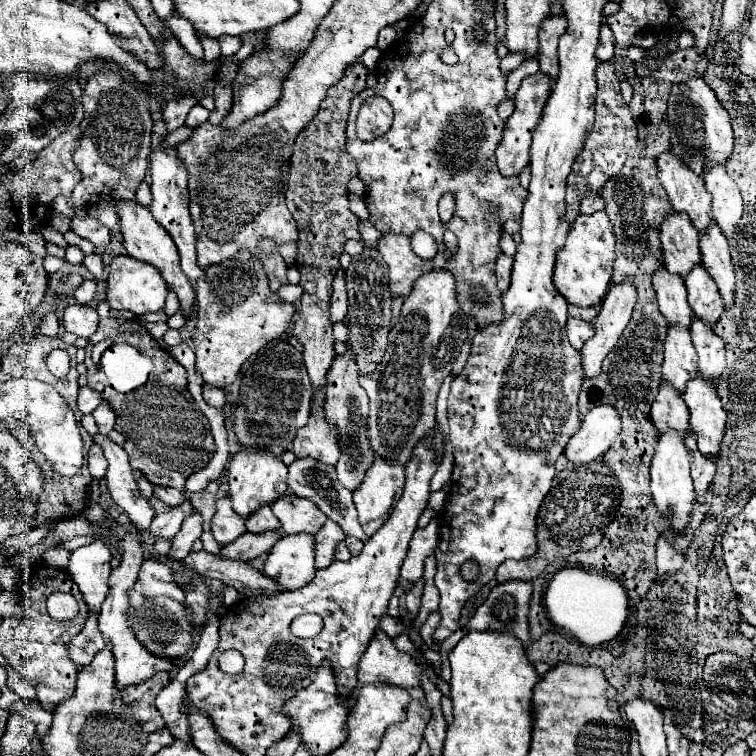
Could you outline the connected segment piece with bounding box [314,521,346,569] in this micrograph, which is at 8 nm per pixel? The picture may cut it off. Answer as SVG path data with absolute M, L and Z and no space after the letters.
M326 521L326 525L314 535L316 539L316 569L326 569L334 561L336 543L342 541L346 535L334 521Z

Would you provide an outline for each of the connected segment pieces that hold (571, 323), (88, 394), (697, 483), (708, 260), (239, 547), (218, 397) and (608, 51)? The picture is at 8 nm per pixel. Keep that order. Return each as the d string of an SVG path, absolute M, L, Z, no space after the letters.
M568 319L566 325L566 333L568 333L568 341L570 345L574 345L576 351L582 351L582 345L594 335L594 327L582 319Z
M80 387L80 393L78 393L78 409L84 415L92 413L100 403L102 403L102 397L100 397L98 391L94 391L90 387Z
M686 435L684 439L686 443L686 449L690 451L690 463L692 463L692 481L694 481L694 489L696 489L696 501L698 503L704 503L704 495L714 479L714 473L716 473L716 465L706 459L698 447L696 447L696 439L694 435Z
M712 221L708 231L700 235L700 249L702 249L702 265L716 281L718 291L726 303L726 309L734 305L736 295L736 279L734 279L734 265L730 261L728 239L722 237L722 231Z
M268 531L264 535L244 533L244 535L240 535L238 541L228 543L226 547L222 547L218 557L238 559L238 561L252 561L252 559L260 557L262 553L268 553L280 537L282 537L282 531L278 531L278 533L270 533Z
M202 385L202 395L204 395L204 401L212 407L218 407L222 409L224 403L226 403L226 395L222 389L218 387L210 387L210 385Z
M604 23L600 29L600 45L596 49L596 59L610 61L612 57L614 57L614 35L612 35L612 29Z

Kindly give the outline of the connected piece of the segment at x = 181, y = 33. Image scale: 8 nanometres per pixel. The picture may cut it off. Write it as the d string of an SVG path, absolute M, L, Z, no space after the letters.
M172 15L170 19L166 19L166 23L168 23L168 27L172 29L172 33L178 37L178 41L184 45L184 49L186 49L192 57L204 59L202 43L200 43L198 37L194 35L194 27L192 27L188 21L180 19L178 15Z

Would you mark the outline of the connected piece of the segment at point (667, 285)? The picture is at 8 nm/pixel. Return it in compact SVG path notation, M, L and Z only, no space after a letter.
M664 267L654 275L654 289L658 295L658 309L664 319L670 323L678 323L682 327L690 327L692 311L686 301L686 287L684 279L678 275L668 273Z

